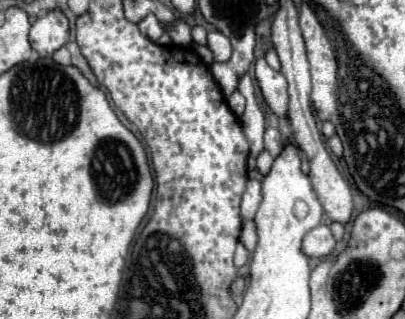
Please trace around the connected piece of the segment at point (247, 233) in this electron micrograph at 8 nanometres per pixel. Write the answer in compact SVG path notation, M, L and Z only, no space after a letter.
M244 221L242 233L240 233L240 243L248 249L248 253L254 251L256 239L258 239L258 237L256 237L256 227L254 227L254 223L252 223L252 221Z

